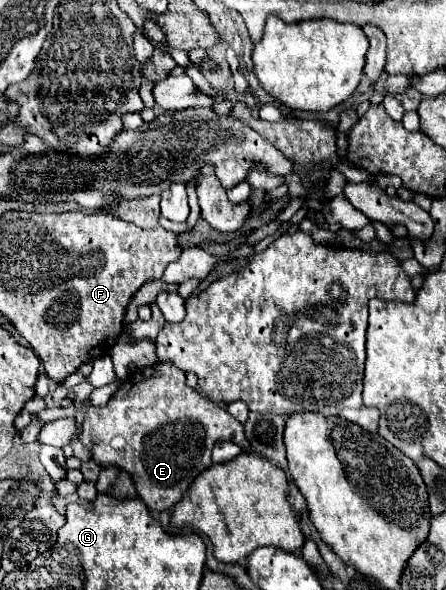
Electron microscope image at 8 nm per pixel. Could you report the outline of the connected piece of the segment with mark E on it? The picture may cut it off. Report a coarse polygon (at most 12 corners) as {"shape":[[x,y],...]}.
{"shape":[[159,361],[87,407],[81,439],[151,513],[243,425]]}

